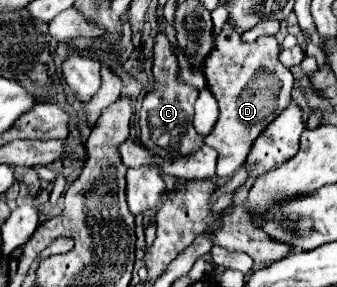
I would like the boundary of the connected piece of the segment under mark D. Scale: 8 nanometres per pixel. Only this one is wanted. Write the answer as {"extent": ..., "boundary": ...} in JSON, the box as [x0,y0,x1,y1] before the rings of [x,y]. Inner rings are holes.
{"extent":[205,22,295,178],"boundary":[[[225,22],[215,44],[205,60],[205,78],[209,92],[219,102],[219,118],[205,136],[205,144],[219,152],[217,176],[229,178],[245,162],[255,138],[289,106],[295,76],[279,62],[279,44],[273,36],[263,36],[247,44]]]}

